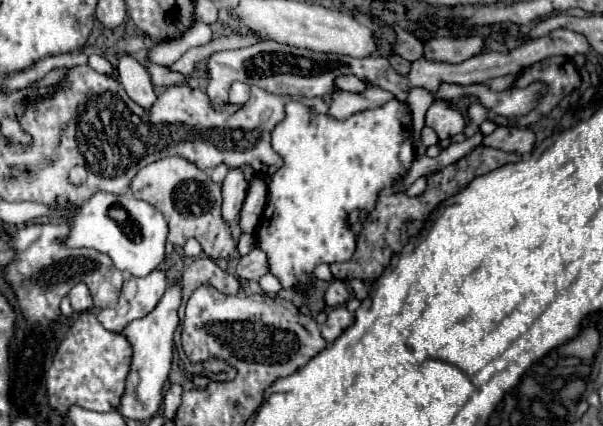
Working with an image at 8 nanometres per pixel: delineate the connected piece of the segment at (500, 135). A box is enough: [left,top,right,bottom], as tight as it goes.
[483,126,535,154]

